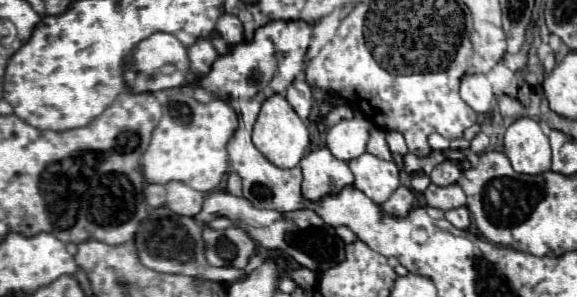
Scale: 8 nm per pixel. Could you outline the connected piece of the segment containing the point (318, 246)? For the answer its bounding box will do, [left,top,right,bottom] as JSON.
[195,190,345,274]

